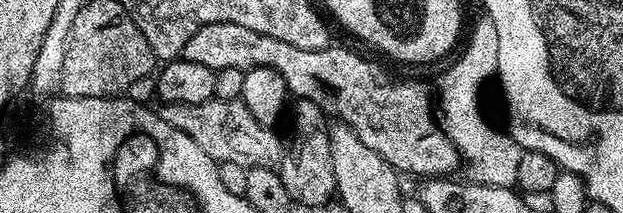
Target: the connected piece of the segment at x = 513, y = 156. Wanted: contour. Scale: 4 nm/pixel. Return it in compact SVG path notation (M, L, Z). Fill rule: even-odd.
M481 16L466 42L467 38L460 59L440 78L438 118L444 133L456 145L456 151L466 163L466 170L468 166L467 177L471 181L480 182L483 186L512 188L518 180L518 163L524 151L514 141L511 133L503 129L495 130L480 111L480 85L488 77L491 79L498 68L498 28L494 28L494 20Z

